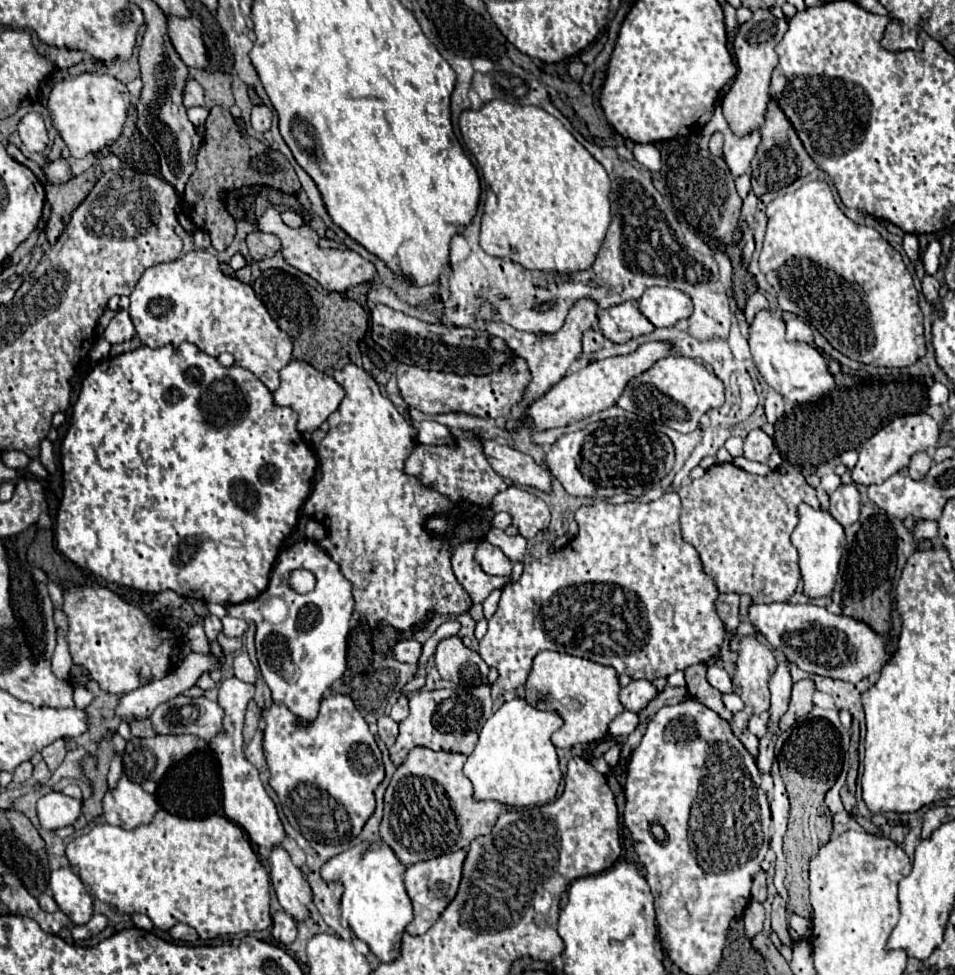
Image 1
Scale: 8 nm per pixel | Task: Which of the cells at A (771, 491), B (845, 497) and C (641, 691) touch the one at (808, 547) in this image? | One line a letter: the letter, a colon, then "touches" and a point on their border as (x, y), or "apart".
A: touches (792, 531)
B: touches (835, 519)
C: apart

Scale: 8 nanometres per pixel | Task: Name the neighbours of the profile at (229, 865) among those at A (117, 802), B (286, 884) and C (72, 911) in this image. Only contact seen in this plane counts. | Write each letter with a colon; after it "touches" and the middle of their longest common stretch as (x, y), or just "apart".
A: touches (131, 828)
B: touches (269, 878)
C: touches (82, 881)

